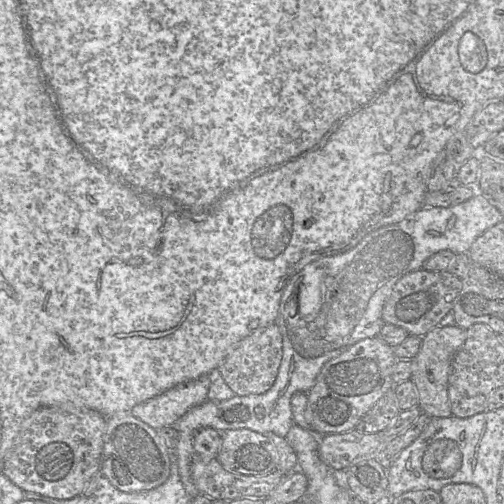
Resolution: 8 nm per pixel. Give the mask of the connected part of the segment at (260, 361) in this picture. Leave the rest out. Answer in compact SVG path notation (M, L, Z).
M274 323L242 339L220 363L217 372L237 396L263 394L276 380L282 355L282 335L279 327Z

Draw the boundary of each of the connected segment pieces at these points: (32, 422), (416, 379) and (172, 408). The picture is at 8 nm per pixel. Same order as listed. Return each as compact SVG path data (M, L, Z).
M73 403L39 408L23 422L5 457L2 474L25 492L54 499L71 499L81 495L90 478L100 471L105 428L105 416Z
M437 326L422 337L422 343L417 356L414 358L414 372L411 380L416 386L419 407L422 413L432 418L449 417L452 415L448 396L448 380L452 360L464 344L466 330L457 326Z
M210 374L200 376L135 405L130 413L155 430L172 426L189 409L207 400L210 383Z

